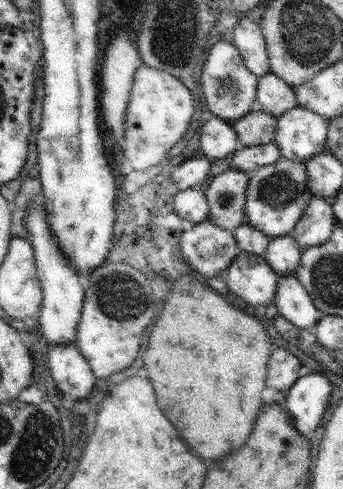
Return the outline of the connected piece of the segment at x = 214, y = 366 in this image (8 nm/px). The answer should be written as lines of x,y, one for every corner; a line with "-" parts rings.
183,276
173,284
163,314
151,332
145,366
161,412
177,428
181,440
191,446
189,450
205,462
215,462
239,450
253,432
261,408
261,392
265,390
267,360
271,356
269,346
272,348
272,343
263,324
257,324
253,316
227,304
217,292
203,288
203,284
191,280
191,276

